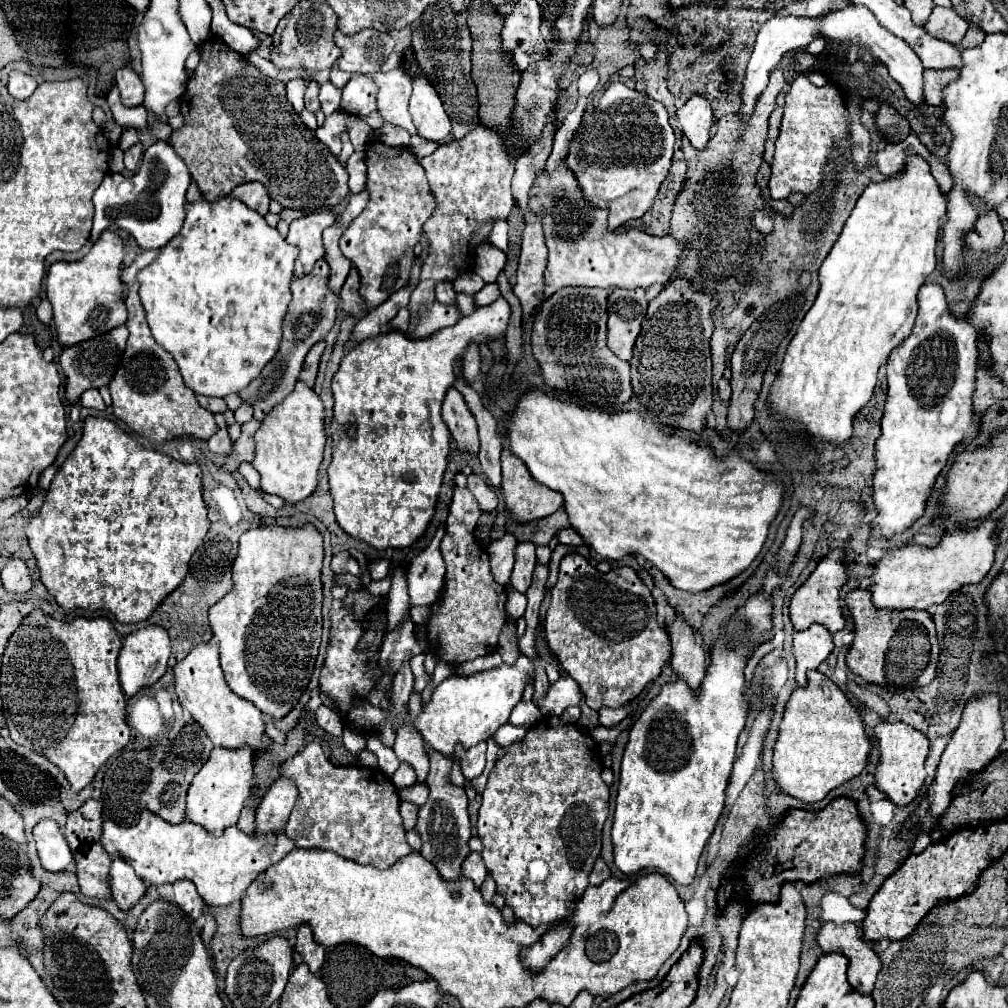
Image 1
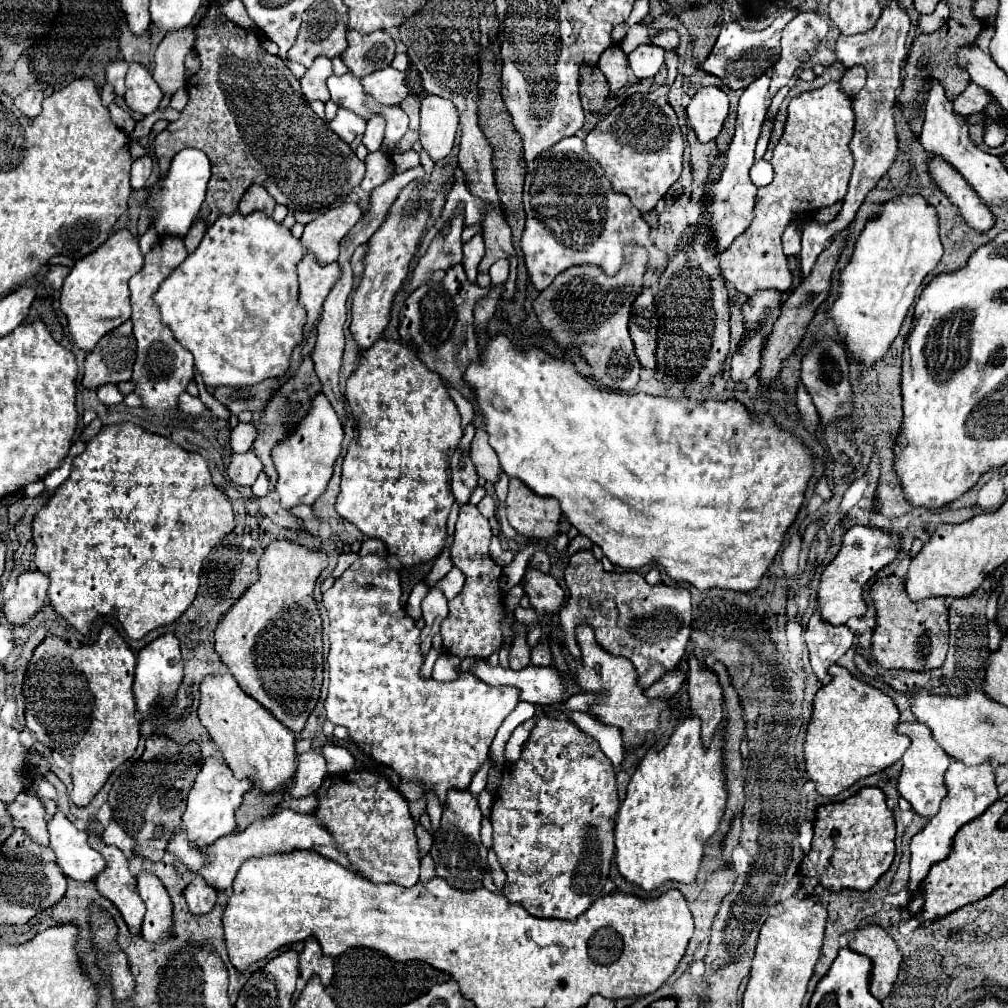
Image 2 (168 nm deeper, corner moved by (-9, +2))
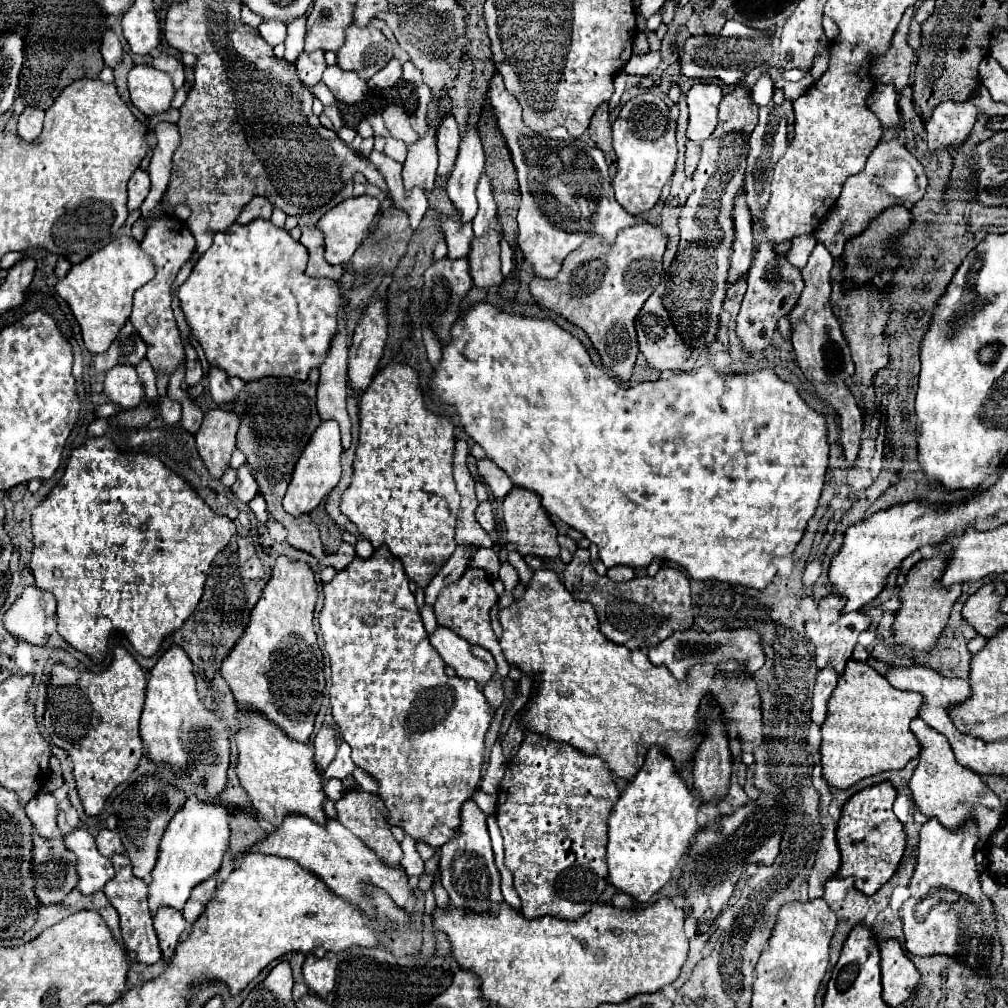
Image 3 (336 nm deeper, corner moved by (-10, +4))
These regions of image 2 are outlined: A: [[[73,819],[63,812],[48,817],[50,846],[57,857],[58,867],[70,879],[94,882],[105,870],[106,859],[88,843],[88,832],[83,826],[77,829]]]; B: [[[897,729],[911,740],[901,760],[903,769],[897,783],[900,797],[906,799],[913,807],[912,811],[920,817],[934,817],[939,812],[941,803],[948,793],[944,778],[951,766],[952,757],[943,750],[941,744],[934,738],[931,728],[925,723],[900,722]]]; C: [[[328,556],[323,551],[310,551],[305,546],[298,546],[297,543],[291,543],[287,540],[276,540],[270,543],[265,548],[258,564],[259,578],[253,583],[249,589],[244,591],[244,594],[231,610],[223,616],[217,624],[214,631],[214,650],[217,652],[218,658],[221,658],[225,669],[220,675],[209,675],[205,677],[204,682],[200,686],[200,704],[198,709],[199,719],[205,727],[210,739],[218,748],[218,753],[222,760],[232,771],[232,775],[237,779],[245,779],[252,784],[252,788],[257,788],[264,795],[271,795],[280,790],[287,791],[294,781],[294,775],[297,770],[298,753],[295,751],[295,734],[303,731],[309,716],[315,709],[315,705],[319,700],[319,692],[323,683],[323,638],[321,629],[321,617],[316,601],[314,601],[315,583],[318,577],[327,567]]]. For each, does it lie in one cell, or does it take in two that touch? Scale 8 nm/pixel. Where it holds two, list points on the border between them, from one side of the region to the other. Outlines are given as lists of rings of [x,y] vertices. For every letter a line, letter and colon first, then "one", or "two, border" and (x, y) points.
A: one
B: one
C: two, border (225, 669), (246, 694), (252, 696), (270, 714), (296, 733)

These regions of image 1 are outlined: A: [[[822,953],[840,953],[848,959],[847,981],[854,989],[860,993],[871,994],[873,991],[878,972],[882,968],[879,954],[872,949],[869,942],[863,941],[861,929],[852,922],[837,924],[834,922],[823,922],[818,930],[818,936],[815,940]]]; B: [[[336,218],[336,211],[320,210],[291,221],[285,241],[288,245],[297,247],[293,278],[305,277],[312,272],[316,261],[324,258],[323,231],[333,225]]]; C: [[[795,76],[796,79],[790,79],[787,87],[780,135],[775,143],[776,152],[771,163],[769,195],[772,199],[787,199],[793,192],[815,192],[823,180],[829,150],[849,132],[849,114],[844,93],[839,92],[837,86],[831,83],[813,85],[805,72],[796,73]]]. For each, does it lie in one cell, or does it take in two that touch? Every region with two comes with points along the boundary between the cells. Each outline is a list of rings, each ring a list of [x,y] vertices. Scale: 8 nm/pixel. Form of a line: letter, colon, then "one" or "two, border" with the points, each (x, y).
A: one
B: one
C: one

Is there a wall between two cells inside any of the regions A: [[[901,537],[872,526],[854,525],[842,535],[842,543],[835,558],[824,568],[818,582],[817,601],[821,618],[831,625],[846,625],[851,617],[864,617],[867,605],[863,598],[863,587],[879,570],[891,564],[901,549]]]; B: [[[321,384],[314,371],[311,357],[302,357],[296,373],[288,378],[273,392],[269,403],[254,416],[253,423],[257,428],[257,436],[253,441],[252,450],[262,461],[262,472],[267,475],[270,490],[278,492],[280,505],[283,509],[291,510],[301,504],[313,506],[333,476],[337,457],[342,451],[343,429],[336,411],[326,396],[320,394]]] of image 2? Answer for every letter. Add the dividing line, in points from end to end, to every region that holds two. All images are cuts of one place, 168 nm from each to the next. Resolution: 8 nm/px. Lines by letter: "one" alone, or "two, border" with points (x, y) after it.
A: one
B: two, border (319, 394), (311, 400), (311, 409), (293, 432), (271, 451), (277, 476), (274, 489)

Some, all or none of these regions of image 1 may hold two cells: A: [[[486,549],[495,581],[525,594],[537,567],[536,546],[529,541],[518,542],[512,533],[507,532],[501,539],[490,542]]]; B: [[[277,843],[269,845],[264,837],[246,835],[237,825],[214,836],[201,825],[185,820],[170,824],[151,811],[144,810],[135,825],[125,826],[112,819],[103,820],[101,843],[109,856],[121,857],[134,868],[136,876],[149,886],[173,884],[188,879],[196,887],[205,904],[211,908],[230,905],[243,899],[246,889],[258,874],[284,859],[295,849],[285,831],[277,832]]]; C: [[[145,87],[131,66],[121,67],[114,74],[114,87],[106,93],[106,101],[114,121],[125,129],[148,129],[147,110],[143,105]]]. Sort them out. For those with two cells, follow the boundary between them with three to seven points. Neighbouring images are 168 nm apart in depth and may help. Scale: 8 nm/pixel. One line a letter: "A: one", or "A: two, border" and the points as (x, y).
A: two, border (519, 542), (513, 550), (514, 560), (508, 581), (509, 585)
B: one
C: two, border (114, 87), (117, 90), (119, 99), (126, 106), (142, 104)

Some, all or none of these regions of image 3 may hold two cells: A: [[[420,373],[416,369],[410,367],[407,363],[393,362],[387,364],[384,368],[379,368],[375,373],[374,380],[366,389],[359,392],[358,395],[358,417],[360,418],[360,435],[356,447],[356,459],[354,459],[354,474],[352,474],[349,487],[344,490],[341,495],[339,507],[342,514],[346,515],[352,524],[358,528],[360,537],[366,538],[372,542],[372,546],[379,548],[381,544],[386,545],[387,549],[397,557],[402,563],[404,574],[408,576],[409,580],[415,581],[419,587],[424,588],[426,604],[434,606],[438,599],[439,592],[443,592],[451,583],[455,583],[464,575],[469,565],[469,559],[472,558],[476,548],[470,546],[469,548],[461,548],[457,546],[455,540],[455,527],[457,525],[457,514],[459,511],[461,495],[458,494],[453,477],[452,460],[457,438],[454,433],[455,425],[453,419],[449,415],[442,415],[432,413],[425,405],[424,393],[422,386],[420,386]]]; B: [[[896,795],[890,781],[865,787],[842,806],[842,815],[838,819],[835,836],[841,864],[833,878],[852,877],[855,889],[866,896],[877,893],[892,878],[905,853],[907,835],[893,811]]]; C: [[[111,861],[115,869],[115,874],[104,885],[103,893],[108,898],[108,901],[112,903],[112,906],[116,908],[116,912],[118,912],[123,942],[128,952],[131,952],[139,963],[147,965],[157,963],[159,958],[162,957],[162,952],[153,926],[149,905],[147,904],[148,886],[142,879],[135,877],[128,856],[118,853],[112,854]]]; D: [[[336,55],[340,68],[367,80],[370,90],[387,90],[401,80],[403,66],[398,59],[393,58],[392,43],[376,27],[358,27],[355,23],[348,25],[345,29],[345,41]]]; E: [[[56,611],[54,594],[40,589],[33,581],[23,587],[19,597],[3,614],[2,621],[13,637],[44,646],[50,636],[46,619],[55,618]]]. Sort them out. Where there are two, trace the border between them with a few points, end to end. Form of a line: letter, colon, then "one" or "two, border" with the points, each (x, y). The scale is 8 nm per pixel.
A: two, border (457, 546), (433, 575), (425, 588)
B: one
C: one
D: two, border (393, 58), (379, 69), (366, 79)
E: one

